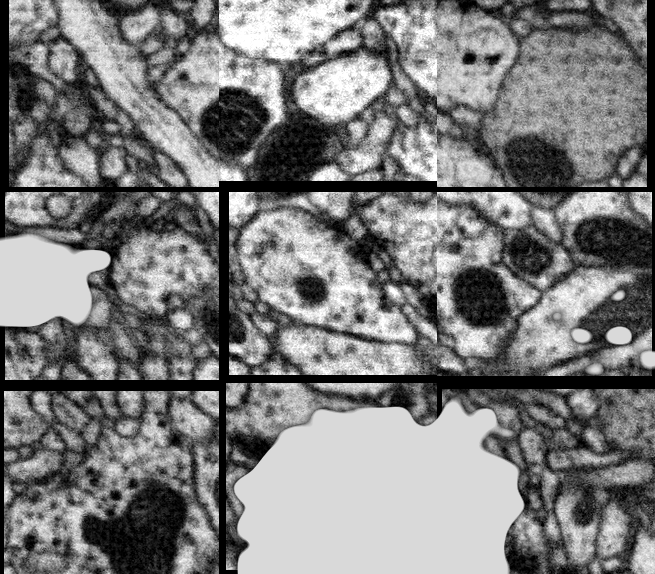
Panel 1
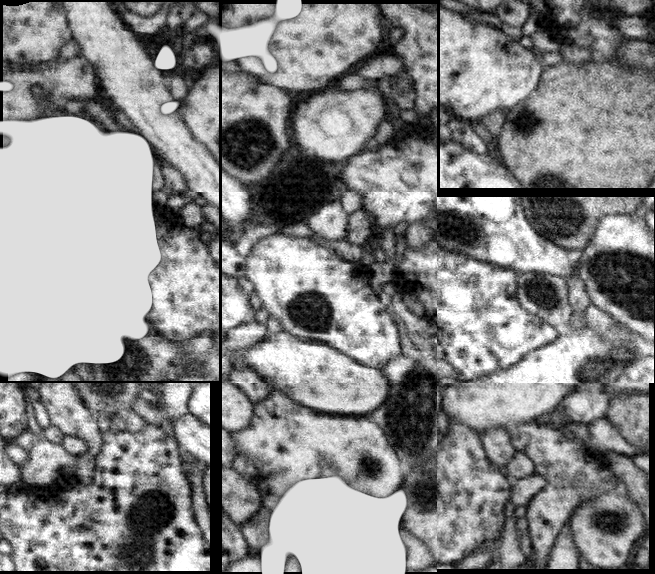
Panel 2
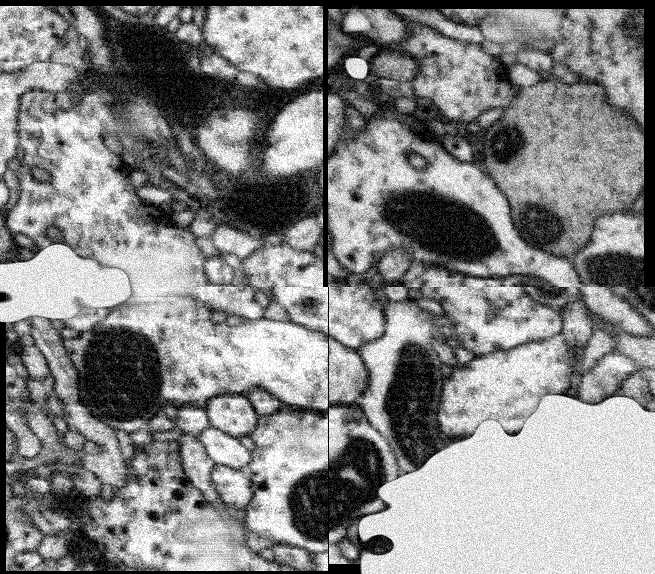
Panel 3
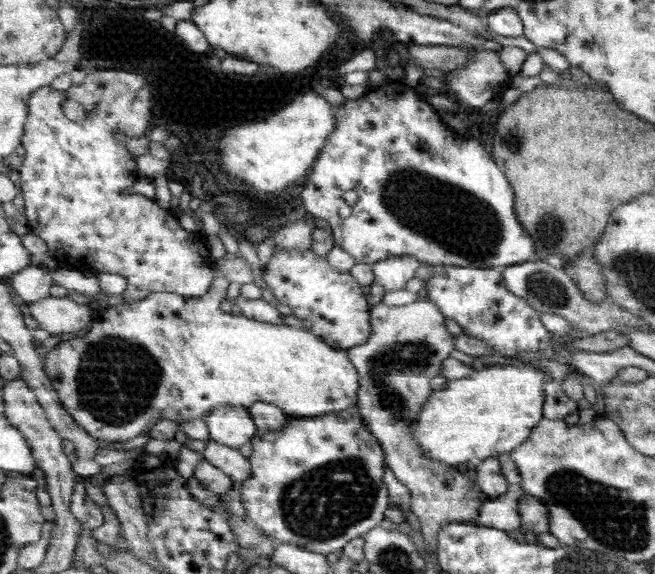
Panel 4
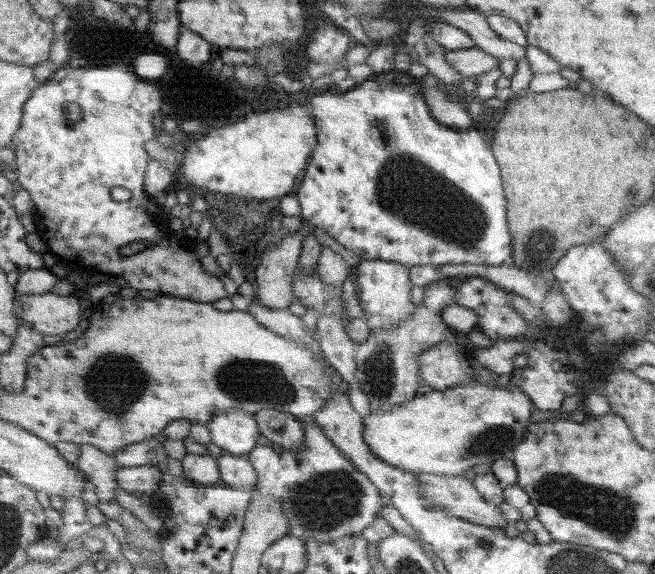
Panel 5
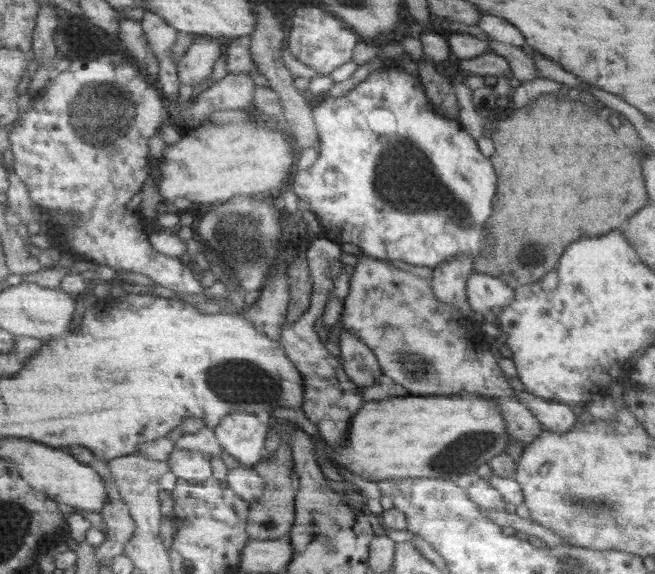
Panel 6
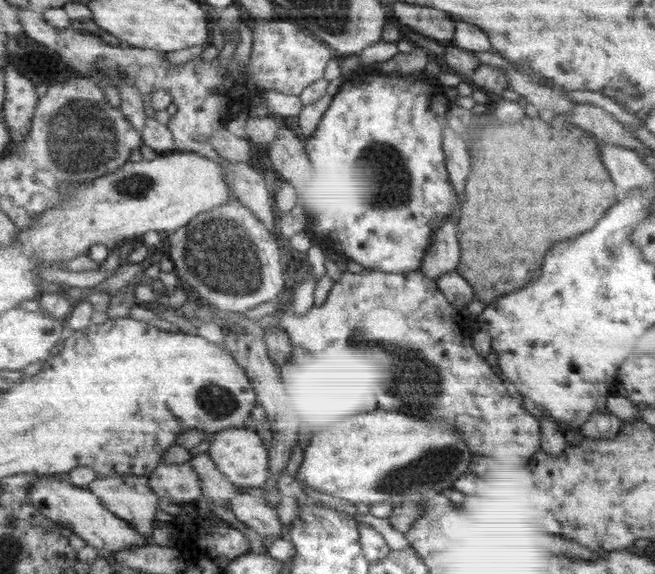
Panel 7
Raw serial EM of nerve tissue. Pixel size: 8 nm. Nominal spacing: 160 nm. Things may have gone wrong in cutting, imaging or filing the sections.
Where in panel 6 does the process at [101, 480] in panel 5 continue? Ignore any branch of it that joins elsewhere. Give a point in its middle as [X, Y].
[121, 527]

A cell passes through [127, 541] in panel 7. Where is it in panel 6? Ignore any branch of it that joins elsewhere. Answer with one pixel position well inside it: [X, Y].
[58, 473]

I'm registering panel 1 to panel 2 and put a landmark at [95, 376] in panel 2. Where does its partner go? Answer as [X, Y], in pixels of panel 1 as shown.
[83, 367]

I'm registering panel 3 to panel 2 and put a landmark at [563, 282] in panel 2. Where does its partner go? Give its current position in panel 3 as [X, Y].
[553, 286]

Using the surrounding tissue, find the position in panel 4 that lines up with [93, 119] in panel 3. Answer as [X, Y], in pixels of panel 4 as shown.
[98, 114]

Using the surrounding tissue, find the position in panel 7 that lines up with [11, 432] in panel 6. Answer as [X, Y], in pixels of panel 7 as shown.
[3, 461]

